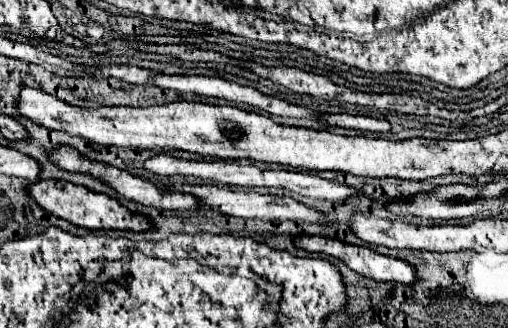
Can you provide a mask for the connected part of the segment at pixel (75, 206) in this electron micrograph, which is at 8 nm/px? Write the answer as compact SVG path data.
M37 180L35 184L31 184L27 188L29 196L49 214L59 216L75 226L83 226L89 230L147 230L149 222L139 216L139 214L131 214L127 208L123 208L115 198L109 198L107 194L93 194L91 190L83 188L83 186L75 186L71 182L65 180Z

